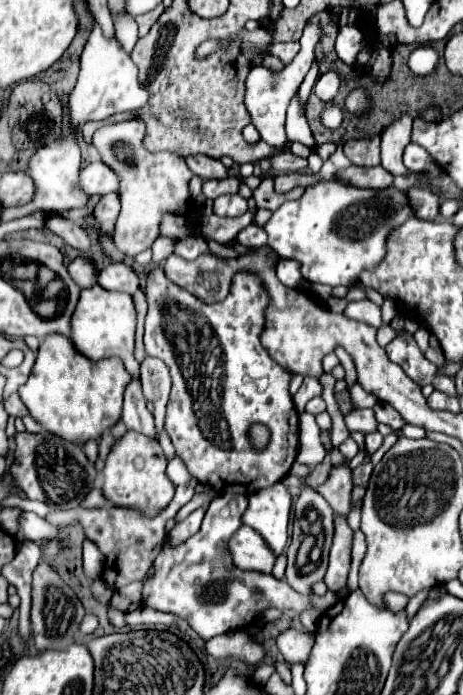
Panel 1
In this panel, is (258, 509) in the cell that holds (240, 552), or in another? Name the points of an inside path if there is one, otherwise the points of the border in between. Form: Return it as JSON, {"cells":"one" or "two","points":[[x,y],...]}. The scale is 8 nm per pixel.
{"cells":"two","points":[[242,525],[252,527],[277,557]]}

